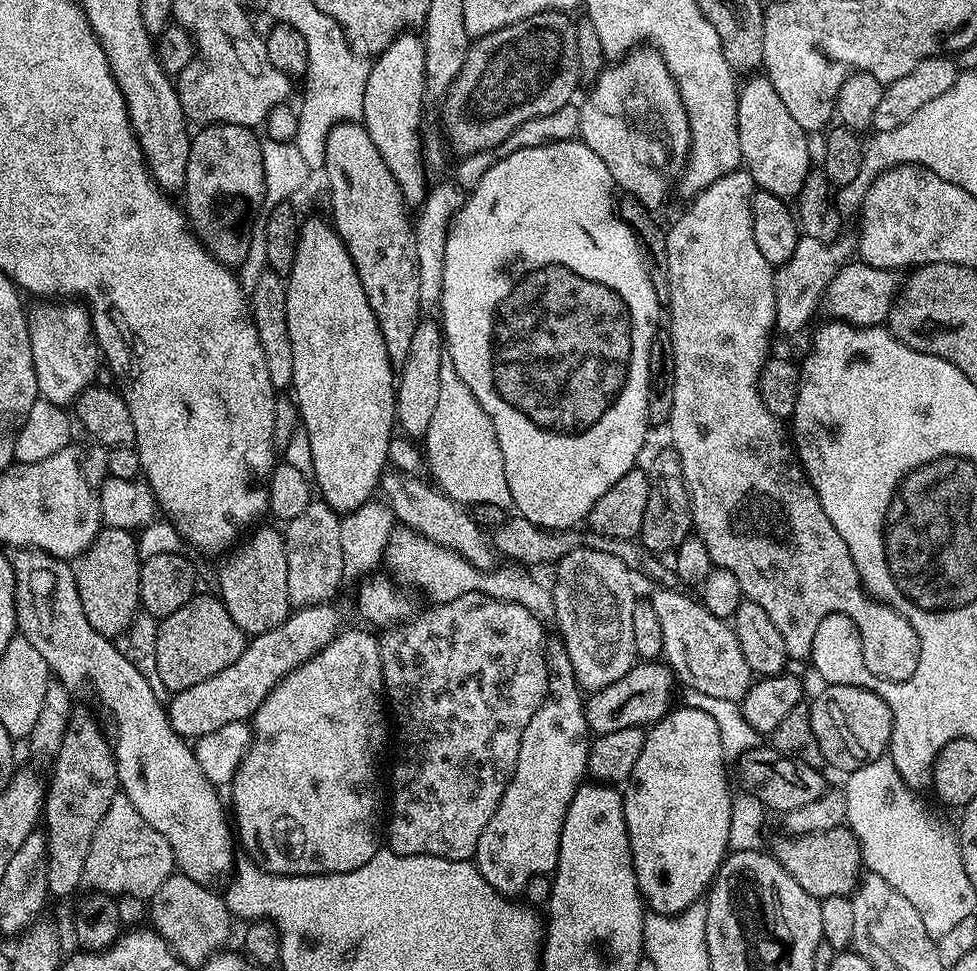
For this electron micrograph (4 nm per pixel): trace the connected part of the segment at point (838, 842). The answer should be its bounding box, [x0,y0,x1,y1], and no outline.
[770,826,862,901]

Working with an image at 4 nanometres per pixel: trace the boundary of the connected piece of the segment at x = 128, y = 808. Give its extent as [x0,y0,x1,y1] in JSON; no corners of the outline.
[83,795,176,898]

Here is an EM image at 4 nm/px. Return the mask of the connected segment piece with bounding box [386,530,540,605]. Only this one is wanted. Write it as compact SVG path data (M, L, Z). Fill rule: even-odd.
M411 530L401 531L393 531L391 540L388 541L386 564L388 562L393 568L391 571L401 585L413 584L414 587L421 588L432 599L429 601L436 604L445 604L454 598L462 598L462 594L485 592L499 600L513 600L515 604L527 605L528 595L540 588L539 582L528 573L531 571L519 572L520 568L516 566L504 569L501 567L499 570L481 570L441 544L435 544L434 541L427 540Z

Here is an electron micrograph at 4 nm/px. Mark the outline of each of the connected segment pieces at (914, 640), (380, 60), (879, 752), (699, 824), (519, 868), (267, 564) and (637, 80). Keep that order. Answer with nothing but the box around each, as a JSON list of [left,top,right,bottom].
[[666,170,920,682],[362,30,426,206],[810,684,892,774],[623,707,734,917],[474,639,590,894],[219,528,290,637],[578,46,692,210]]

